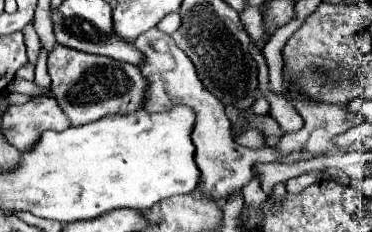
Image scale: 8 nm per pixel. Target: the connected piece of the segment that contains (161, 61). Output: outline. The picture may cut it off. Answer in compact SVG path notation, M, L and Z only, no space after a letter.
M151 29L143 35L139 35L134 42L137 51L143 53L145 61L139 65L143 77L147 79L147 97L143 101L143 109L147 111L167 111L167 107L175 105L187 105L195 111L195 131L191 133L191 141L195 143L195 163L201 171L203 179L203 191L213 197L213 201L225 201L231 197L233 191L245 187L253 173L251 165L257 161L280 161L280 154L275 145L267 145L267 153L261 149L251 151L243 149L233 141L231 135L231 121L225 115L225 105L215 99L199 81L197 71L191 63L191 59L175 45L171 35L161 33L159 29Z

